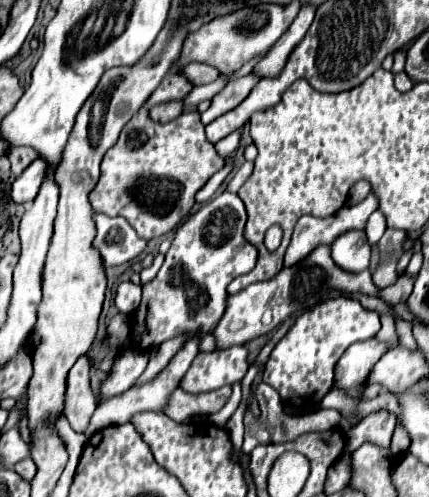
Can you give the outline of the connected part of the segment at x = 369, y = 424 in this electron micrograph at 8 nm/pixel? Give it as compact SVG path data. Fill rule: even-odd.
M387 412L371 414L347 434L345 452L349 452L349 454L355 452L355 448L359 448L359 444L363 444L363 442L371 442L371 444L377 444L379 448L389 450L393 430L395 430L395 416L391 416Z

